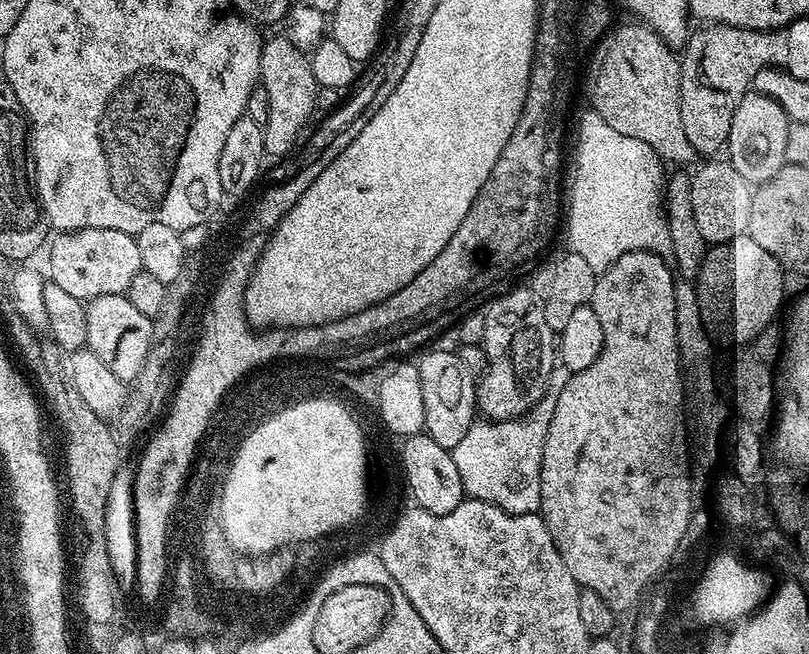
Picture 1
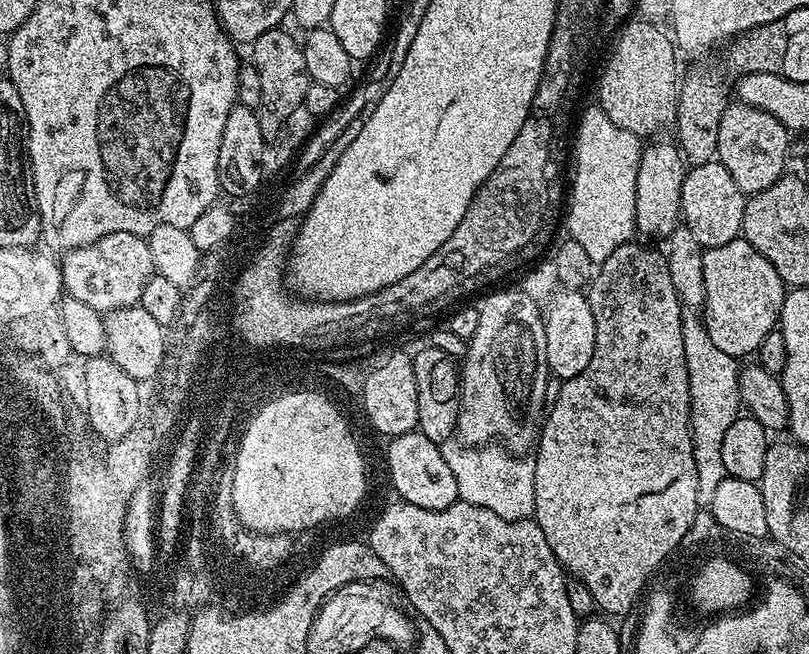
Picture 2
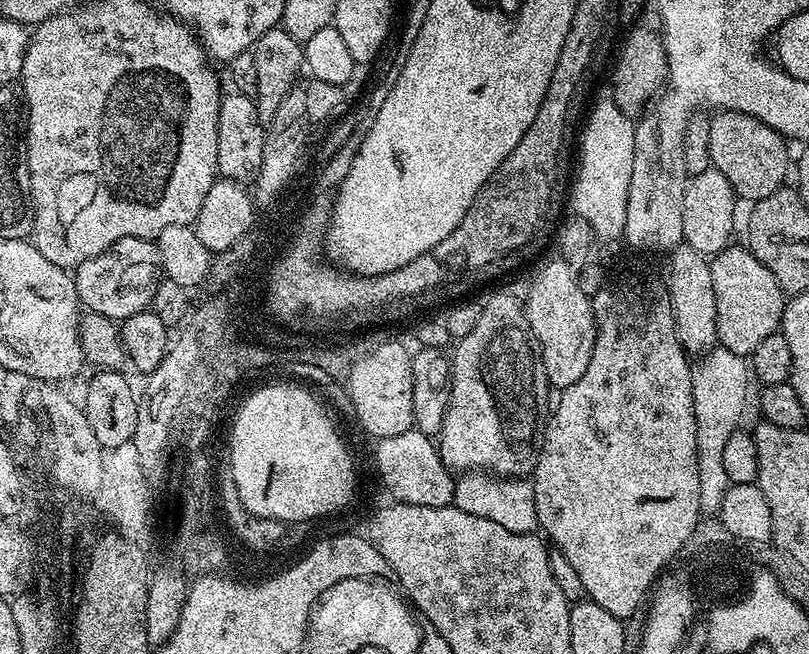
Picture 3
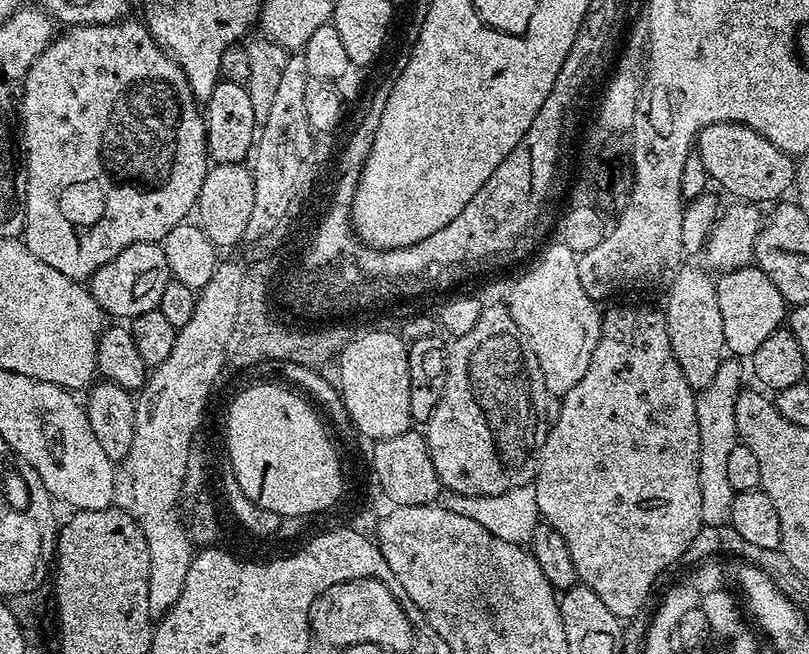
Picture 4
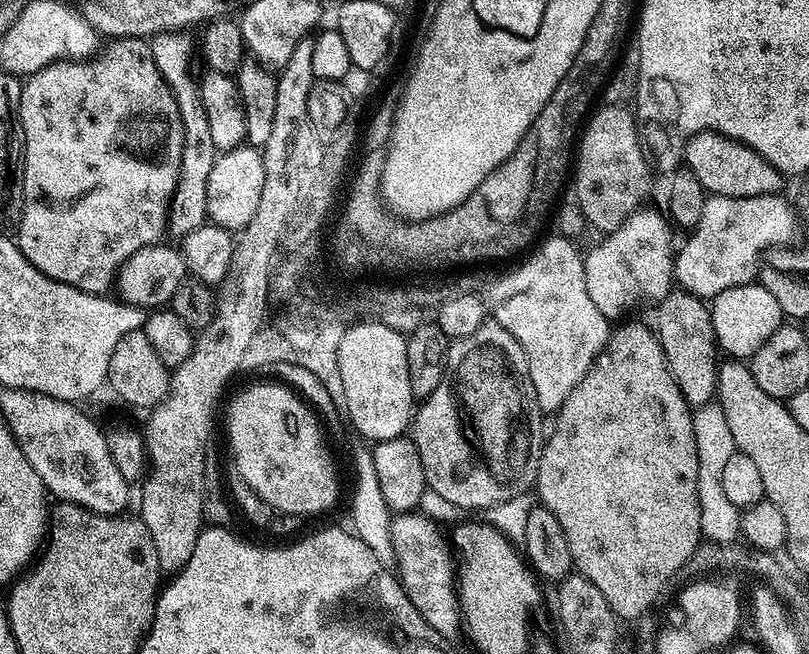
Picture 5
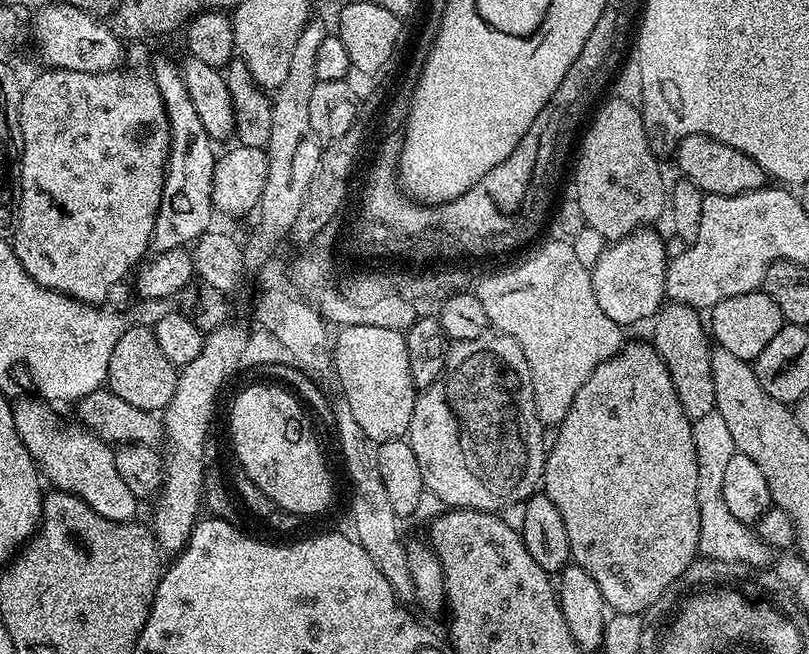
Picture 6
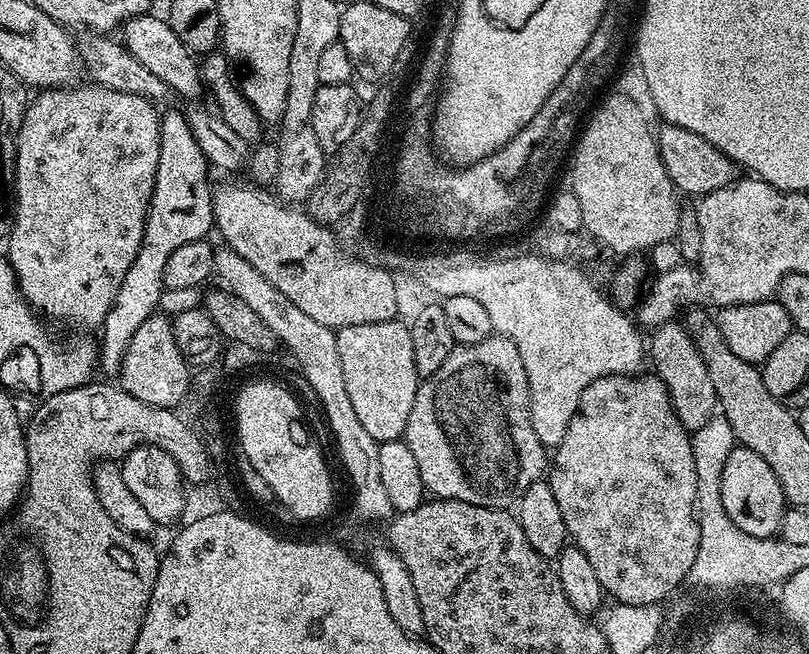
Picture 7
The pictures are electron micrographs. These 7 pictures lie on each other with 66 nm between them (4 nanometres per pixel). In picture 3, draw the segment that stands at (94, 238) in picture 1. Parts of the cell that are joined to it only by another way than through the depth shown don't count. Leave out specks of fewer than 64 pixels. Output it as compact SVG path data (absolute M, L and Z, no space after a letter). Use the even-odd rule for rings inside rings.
M122 238L102 254L82 262L74 269L74 279L76 294L87 311L123 322L151 305L154 290L162 279L160 255L152 240Z

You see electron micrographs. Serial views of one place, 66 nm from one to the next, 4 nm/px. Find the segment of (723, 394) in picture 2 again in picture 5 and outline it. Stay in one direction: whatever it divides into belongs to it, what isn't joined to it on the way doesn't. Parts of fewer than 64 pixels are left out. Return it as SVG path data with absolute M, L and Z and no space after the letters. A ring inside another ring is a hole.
M719 402L703 404L692 413L694 442L698 442L698 506L700 507L700 535L713 544L731 544L740 536L741 509L726 498L722 488L722 473L730 454L736 451L734 434L726 423L726 414Z

